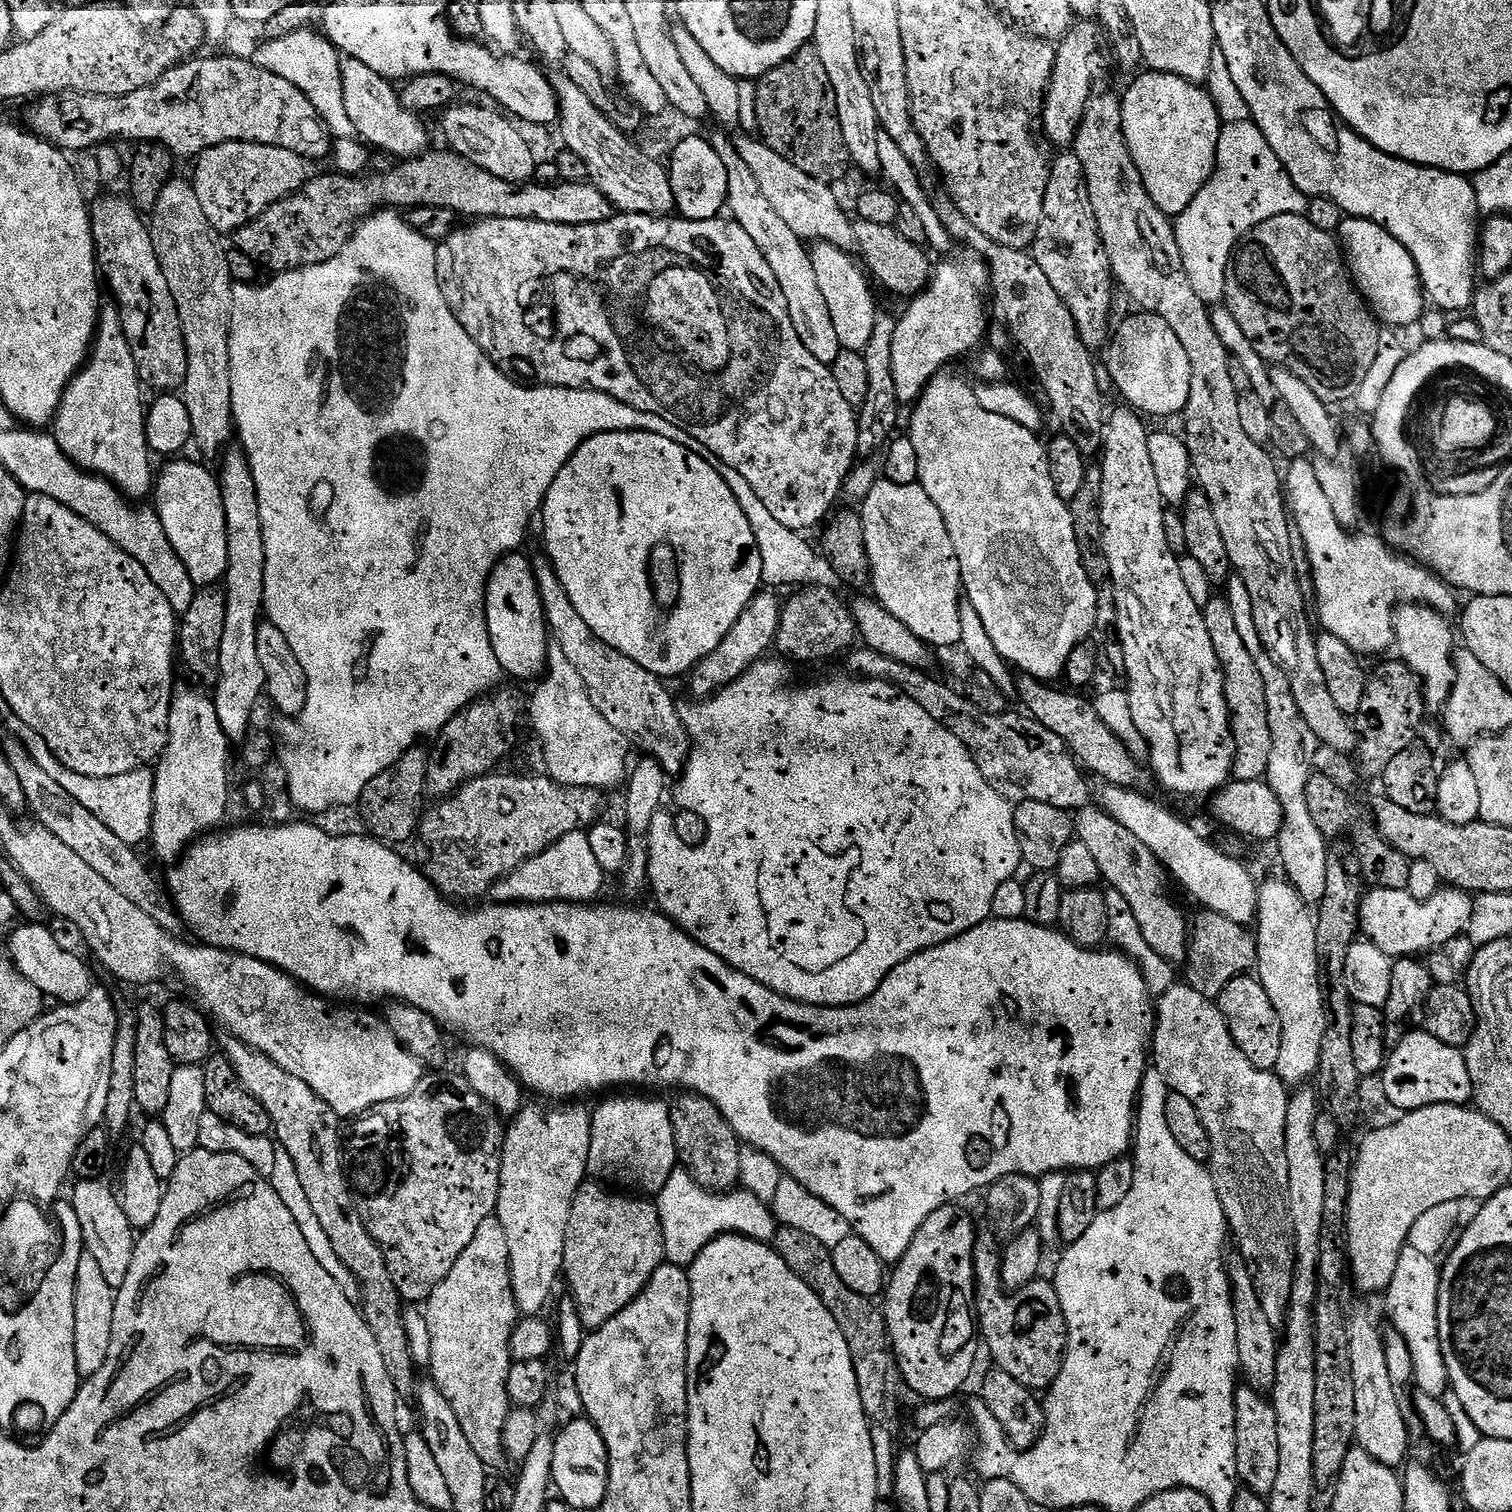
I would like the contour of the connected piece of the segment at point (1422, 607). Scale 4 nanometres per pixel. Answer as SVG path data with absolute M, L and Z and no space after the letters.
M1401 603L1394 616L1395 651L1400 651L1399 659L1408 664L1423 684L1424 705L1428 710L1443 709L1454 686L1454 653L1458 647L1458 636L1453 625L1452 628L1448 625L1448 620L1449 617L1445 613L1436 612L1427 604Z

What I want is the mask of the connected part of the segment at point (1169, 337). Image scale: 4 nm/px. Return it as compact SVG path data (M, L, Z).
M1143 310L1133 311L1132 320L1124 320L1120 325L1115 325L1114 335L1107 345L1108 372L1116 376L1116 388L1124 392L1124 396L1133 409L1139 410L1145 417L1148 416L1172 416L1179 413L1188 401L1188 359L1186 350L1178 342L1174 330L1170 325L1162 322L1153 312Z

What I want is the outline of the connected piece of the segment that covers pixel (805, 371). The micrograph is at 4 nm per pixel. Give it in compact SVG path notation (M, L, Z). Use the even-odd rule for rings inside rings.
M626 212L613 215L606 222L582 226L514 218L465 224L468 225L457 227L446 241L452 264L456 267L456 276L460 279L460 292L464 295L460 308L458 304L460 324L466 334L474 338L477 346L492 357L501 372L516 378L525 372L536 379L533 381L537 385L550 388L591 388L594 392L605 392L618 398L618 402L626 402L626 406L634 406L634 410L646 410L646 414L658 414L658 418L674 422L674 426L686 430L690 438L702 442L702 446L706 446L720 464L730 466L730 470L738 470L738 474L750 482L750 490L762 498L766 510L770 510L770 514L774 514L774 518L790 530L804 534L807 528L823 525L829 519L833 511L831 508L836 500L838 504L841 499L846 478L858 460L858 412L850 406L850 402L846 402L846 398L842 398L831 367L818 362L818 358L802 346L802 338L798 338L794 322L790 322L790 310L770 263L766 262L762 251L735 220L685 220Z

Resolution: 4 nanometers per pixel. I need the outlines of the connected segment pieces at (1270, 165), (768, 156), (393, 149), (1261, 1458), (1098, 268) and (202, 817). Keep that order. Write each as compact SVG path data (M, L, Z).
M1247 120L1223 125L1218 138L1216 169L1206 186L1198 190L1198 198L1174 220L1178 250L1194 294L1206 305L1219 305L1226 290L1226 266L1240 239L1254 226L1278 214L1305 215L1308 202L1309 197L1294 186L1290 174L1278 162L1278 154L1270 150L1270 142L1266 142L1256 124Z
M744 136L735 141L738 154L743 162L750 166L755 181L759 183L763 196L771 203L771 209L775 211L790 226L796 235L804 242L819 242L833 244L839 248L848 250L856 243L852 229L853 221L848 221L844 208L840 205L838 197L832 193L833 189L820 180L810 178L810 174L802 174L798 166L786 162L782 154L770 150L764 141L759 138Z
M353 56L341 59L342 102L346 102L346 118L354 126L356 136L373 149L381 148L395 158L411 158L421 155L429 147L428 132L419 115L402 106L400 93L393 81L370 70L366 62L358 62Z
M1247 1386L1237 1387L1234 1410L1236 1411L1236 1475L1239 1483L1254 1494L1267 1498L1274 1490L1274 1482L1278 1475L1278 1418L1274 1418L1269 1397Z
M1064 150L1057 160L1051 161L1048 170L1048 185L1046 186L1046 202L1042 206L1042 222L1038 226L1038 234L1036 235L1035 242L1032 243L1030 249L1033 258L1038 262L1038 266L1042 266L1042 270L1046 273L1046 278L1050 278L1050 282L1054 285L1054 290L1058 290L1058 294L1062 298L1062 302L1066 302L1066 306L1070 310L1070 314L1074 318L1076 323L1076 329L1078 334L1082 338L1082 342L1090 349L1099 350L1103 349L1110 340L1110 324L1108 328L1108 314L1112 308L1112 288L1114 292L1114 281L1112 279L1112 267L1108 261L1108 255L1104 249L1104 243L1100 237L1100 231L1098 230L1098 222L1094 218L1094 206L1090 206L1090 194L1088 193L1088 187L1086 186L1086 178L1084 177L1084 171L1082 170L1082 162L1078 162L1075 151Z
M184 684L172 694L172 709L168 723L168 741L164 754L155 765L154 782L154 818L150 845L160 860L176 862L184 853L205 834L212 834L221 827L224 815L228 812L228 735L218 722L216 701L211 695L199 692L196 688Z

